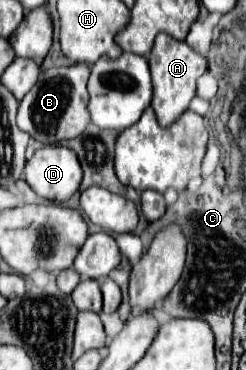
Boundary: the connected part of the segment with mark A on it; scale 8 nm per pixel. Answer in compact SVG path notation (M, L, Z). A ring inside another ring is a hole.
M159 33L149 53L149 67L153 77L153 103L157 121L161 127L169 127L183 111L187 111L195 97L195 83L207 71L207 61L195 53L185 41L177 41L167 33Z

